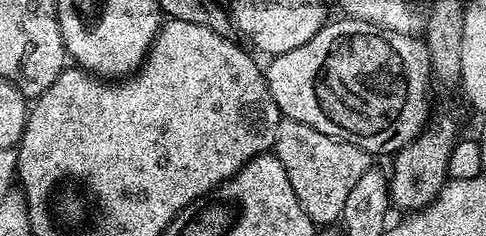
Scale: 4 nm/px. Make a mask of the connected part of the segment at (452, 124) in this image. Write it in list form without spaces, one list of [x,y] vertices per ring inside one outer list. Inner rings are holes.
[[[433,114],[423,133],[407,143],[402,150],[395,152],[391,160],[392,167],[390,166],[390,199],[395,206],[397,203],[404,213],[415,213],[436,200],[438,193],[449,180],[450,151],[454,149],[457,138],[455,117]]]

